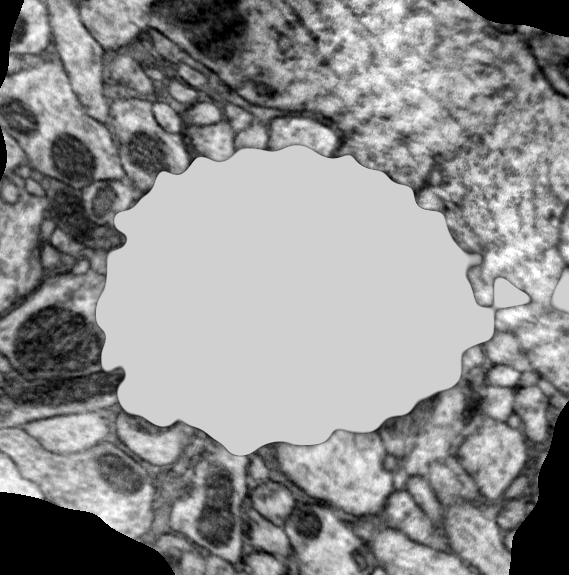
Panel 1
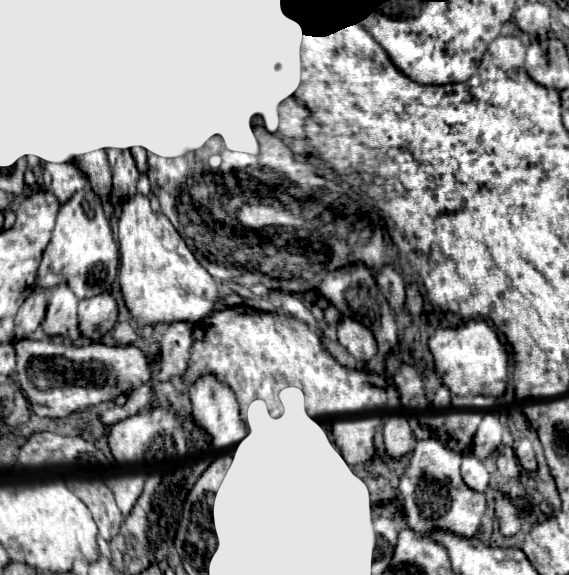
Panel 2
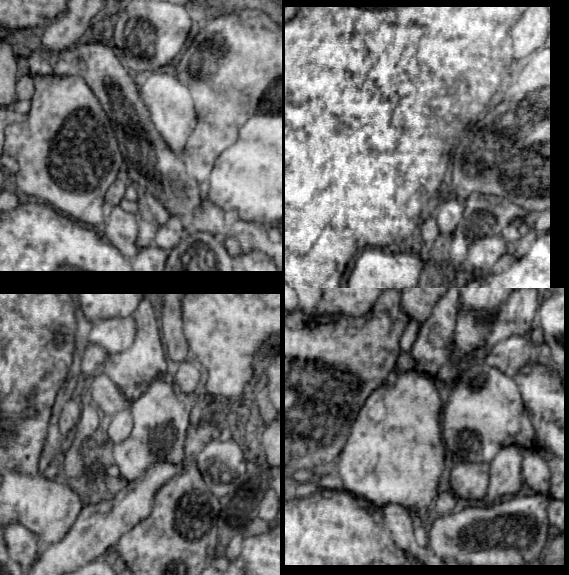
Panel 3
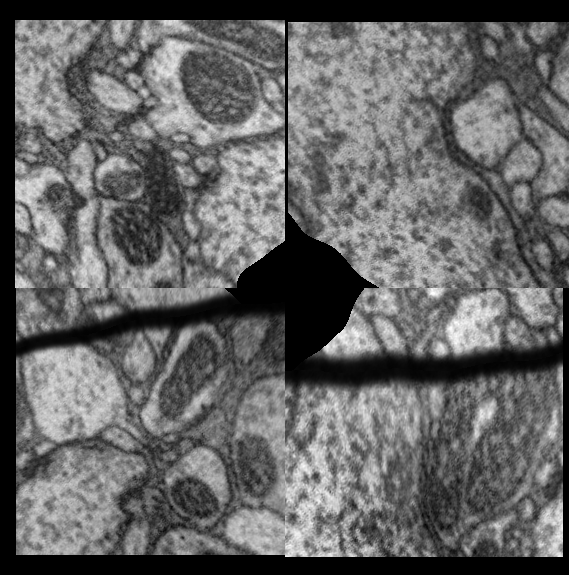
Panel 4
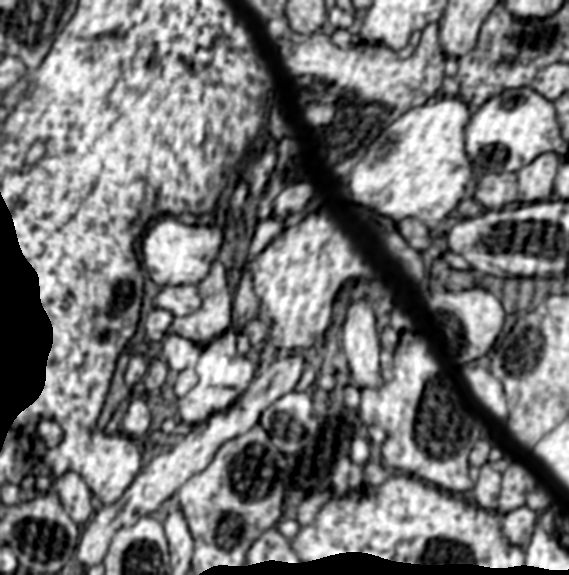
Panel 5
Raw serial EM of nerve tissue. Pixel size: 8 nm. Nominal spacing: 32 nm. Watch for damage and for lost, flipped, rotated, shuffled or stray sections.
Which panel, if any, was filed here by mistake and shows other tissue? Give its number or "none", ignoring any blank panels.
none

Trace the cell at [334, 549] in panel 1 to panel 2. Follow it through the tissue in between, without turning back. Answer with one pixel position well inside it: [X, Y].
[83, 246]

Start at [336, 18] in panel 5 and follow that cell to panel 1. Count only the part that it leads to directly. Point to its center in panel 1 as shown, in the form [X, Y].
[506, 374]

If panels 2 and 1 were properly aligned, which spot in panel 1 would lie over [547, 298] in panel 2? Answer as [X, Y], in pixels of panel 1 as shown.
[373, 78]

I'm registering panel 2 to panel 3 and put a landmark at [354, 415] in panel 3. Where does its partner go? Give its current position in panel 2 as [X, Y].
[189, 242]

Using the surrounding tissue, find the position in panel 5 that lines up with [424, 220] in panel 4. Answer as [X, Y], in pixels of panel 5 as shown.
[72, 262]

